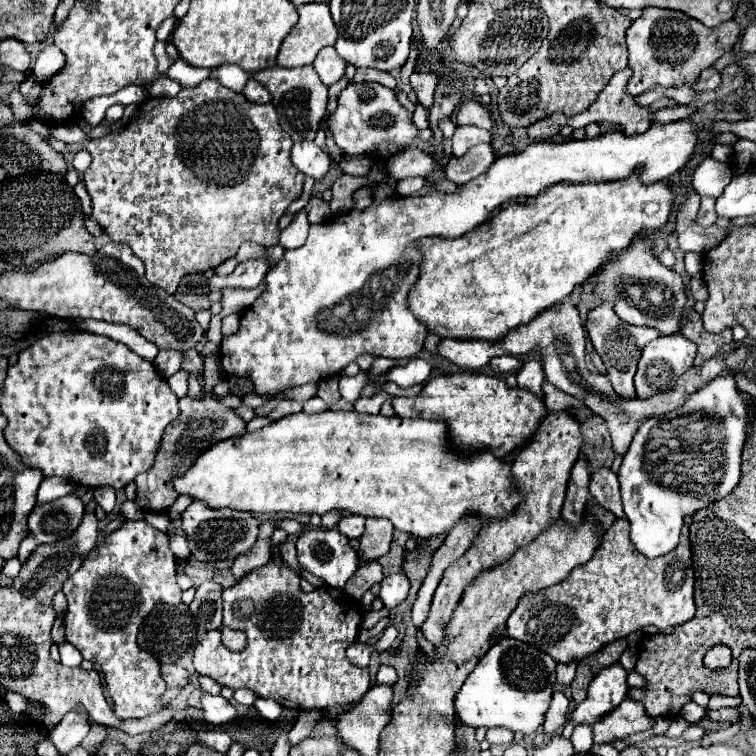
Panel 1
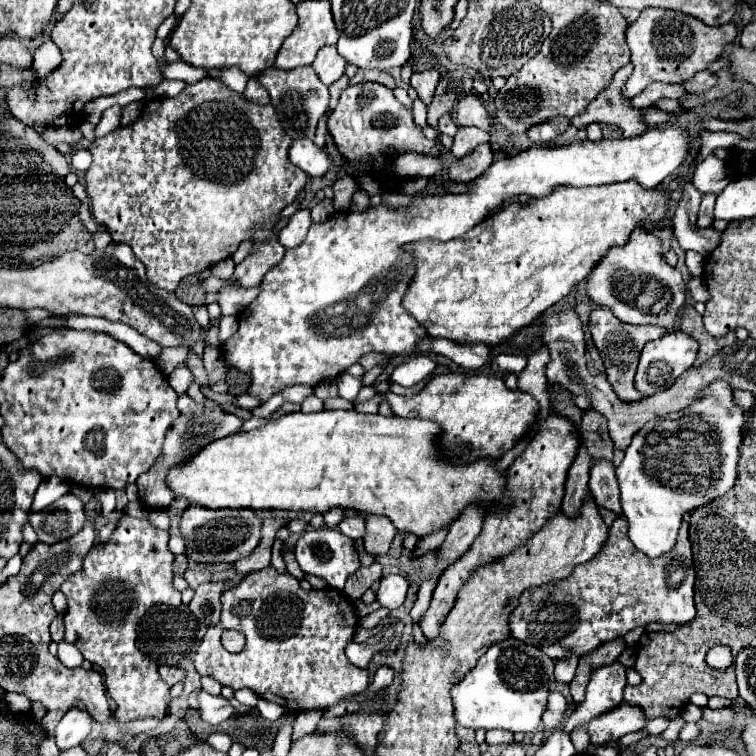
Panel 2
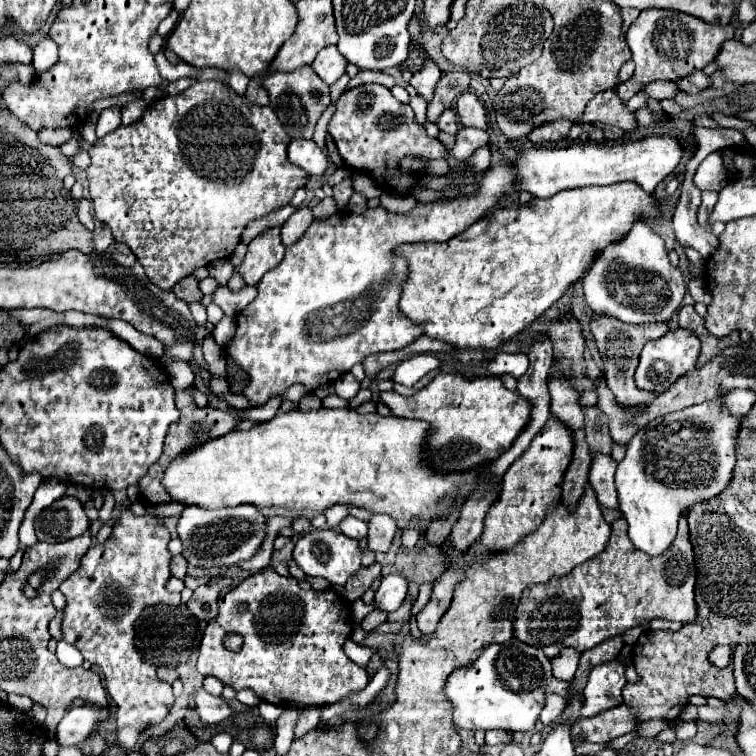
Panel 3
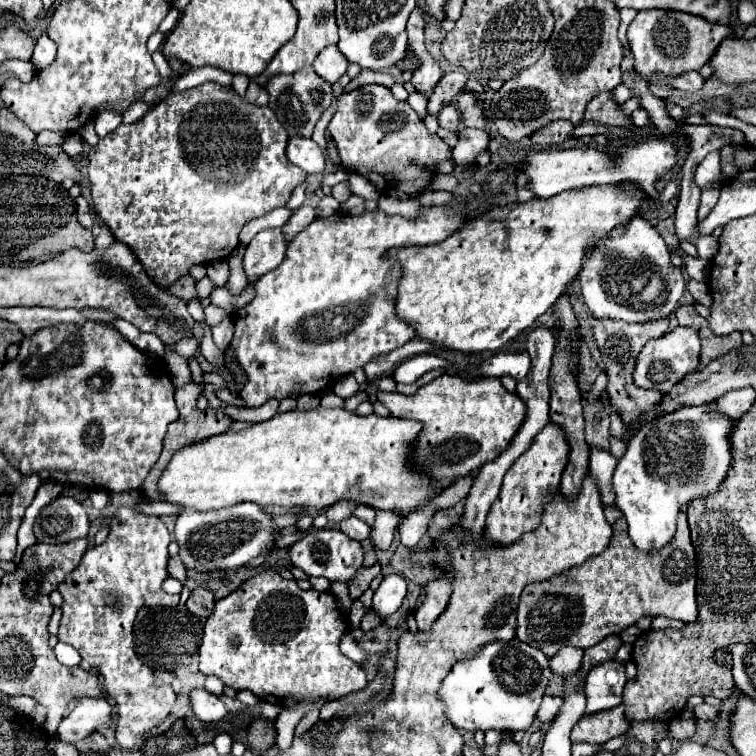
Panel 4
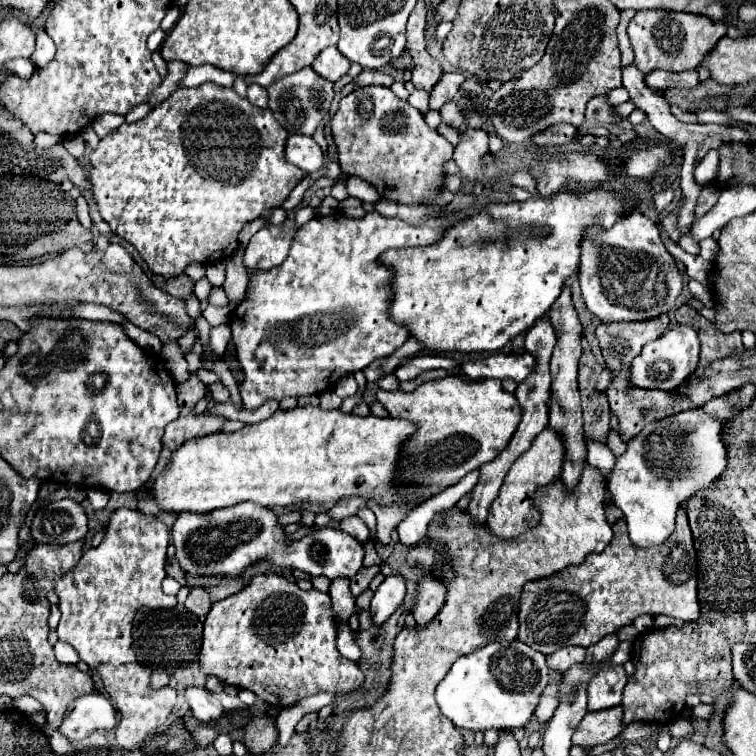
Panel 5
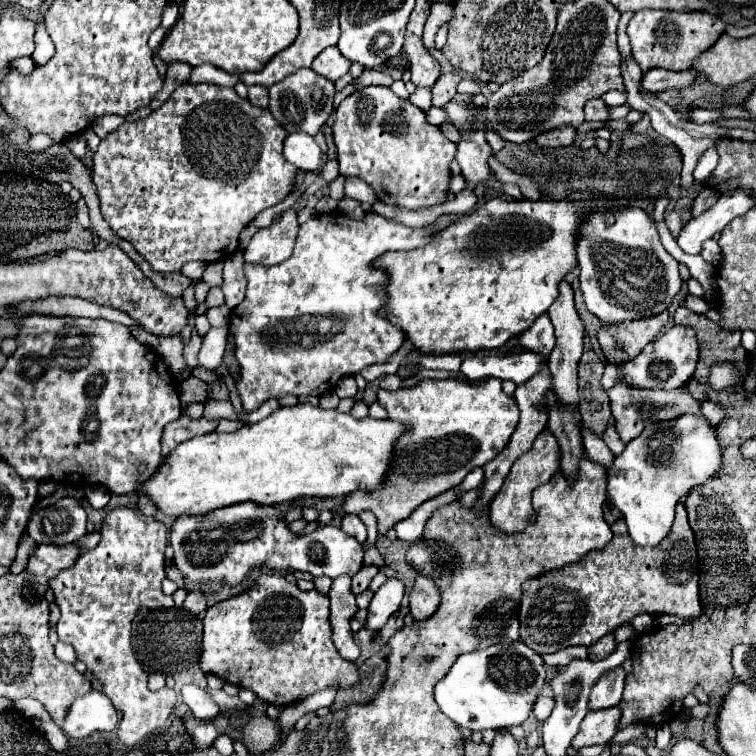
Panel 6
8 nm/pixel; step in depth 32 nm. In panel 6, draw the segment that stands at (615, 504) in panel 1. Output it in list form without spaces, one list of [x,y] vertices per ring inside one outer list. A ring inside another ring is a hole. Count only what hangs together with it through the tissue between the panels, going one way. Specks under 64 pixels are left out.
[[[582,428],[582,438],[584,438],[584,446],[586,446],[586,456],[588,456],[592,462],[604,466],[604,470],[606,470],[608,466],[612,466],[614,454],[608,450],[608,446],[606,446],[596,434],[584,432],[584,428]]]

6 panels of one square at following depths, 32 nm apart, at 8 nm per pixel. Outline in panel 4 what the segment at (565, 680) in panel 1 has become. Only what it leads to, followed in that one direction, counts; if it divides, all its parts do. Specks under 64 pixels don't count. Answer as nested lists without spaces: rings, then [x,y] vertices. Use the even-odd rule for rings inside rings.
[[[562,648],[556,656],[550,658],[550,668],[562,676],[562,678],[568,678],[572,676],[578,668],[580,668],[580,660],[582,660],[582,650],[580,648]]]

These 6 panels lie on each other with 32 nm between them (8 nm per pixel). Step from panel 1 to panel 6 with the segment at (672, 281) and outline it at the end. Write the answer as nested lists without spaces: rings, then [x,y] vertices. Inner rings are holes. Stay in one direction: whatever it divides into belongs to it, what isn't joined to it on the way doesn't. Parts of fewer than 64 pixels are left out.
[[[622,206],[616,212],[612,226],[604,224],[604,214],[592,214],[590,222],[584,222],[578,232],[578,266],[580,266],[580,288],[588,310],[602,320],[602,324],[616,324],[624,320],[640,320],[656,316],[670,308],[674,296],[682,288],[678,274],[678,262],[664,250],[656,224],[636,206]]]

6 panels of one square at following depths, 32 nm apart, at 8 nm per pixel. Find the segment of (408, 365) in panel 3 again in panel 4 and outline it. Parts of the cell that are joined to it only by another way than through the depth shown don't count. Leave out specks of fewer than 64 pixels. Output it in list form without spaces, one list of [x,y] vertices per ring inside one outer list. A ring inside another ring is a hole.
[[[418,354],[396,366],[394,380],[402,384],[414,384],[422,374],[436,370],[436,368],[446,368],[446,366],[448,362],[438,358],[436,354]]]

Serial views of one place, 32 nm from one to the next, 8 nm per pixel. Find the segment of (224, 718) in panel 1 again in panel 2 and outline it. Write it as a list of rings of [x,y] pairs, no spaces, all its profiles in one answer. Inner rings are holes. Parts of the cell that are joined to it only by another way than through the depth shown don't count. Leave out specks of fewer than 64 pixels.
[[[200,692],[200,714],[202,714],[202,720],[208,722],[208,724],[220,724],[224,720],[228,720],[230,716],[236,714],[234,706],[222,698],[222,696],[212,696],[208,692]]]

